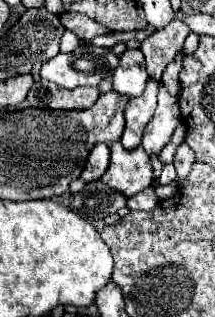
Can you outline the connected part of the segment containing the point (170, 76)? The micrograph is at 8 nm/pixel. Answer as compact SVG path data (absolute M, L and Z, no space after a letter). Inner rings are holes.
M177 52L175 62L173 62L173 64L169 64L169 66L165 68L165 72L163 72L163 80L165 80L165 84L167 84L167 90L171 90L171 94L173 94L173 96L177 96L177 94L181 92L179 82L177 82L179 68L181 68L181 60L179 60L179 56L181 56L181 52Z

